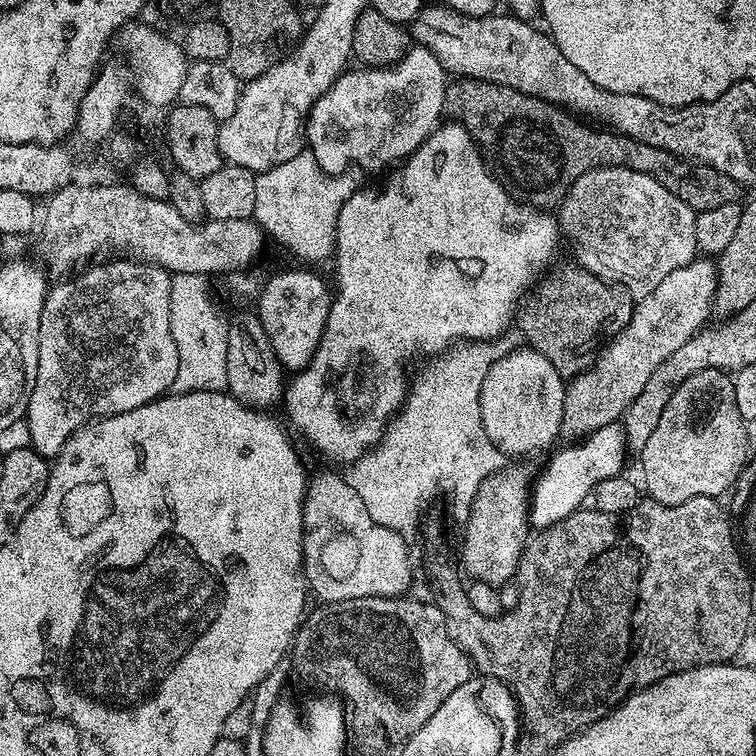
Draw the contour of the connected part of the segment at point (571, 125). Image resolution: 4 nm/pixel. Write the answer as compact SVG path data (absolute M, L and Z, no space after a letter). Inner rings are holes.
M456 78L445 90L443 111L452 115L449 117L472 135L492 175L517 200L531 204L533 208L548 210L559 205L579 176L591 168L610 166L633 168L638 170L638 174L650 174L650 178L662 182L674 198L682 198L682 202L686 202L695 213L714 210L741 199L740 184L722 174L722 170L658 150L658 146L646 146L646 142L631 140L614 130L595 132L575 120L578 118L563 107L528 92L501 88L499 84L485 80Z

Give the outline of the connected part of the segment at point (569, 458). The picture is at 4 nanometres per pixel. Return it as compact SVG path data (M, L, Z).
M619 423L602 426L597 432L587 433L579 442L568 442L565 448L560 448L548 460L548 465L540 472L540 477L535 477L530 488L530 503L528 505L528 515L533 529L543 530L554 526L558 522L568 519L577 511L576 507L584 499L593 495L596 484L600 480L605 480L611 476L621 475L624 468L624 452L626 453L626 437L624 429Z

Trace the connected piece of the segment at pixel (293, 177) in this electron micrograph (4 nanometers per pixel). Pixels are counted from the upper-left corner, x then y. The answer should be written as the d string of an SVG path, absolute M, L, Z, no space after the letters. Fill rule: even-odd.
M302 150L290 162L275 164L259 173L254 186L254 217L260 229L276 244L281 244L292 256L316 266L319 260L336 250L336 223L342 206L358 187L355 171L328 175L308 150Z

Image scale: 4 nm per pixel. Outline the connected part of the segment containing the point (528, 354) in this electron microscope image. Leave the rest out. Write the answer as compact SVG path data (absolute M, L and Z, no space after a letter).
M521 346L513 350L505 351L500 359L495 360L482 382L482 394L480 405L482 406L482 426L486 430L486 438L494 442L494 446L505 457L528 456L531 452L538 452L548 447L561 433L564 423L564 389L565 377L550 366L550 358L538 354L538 350L527 346Z

